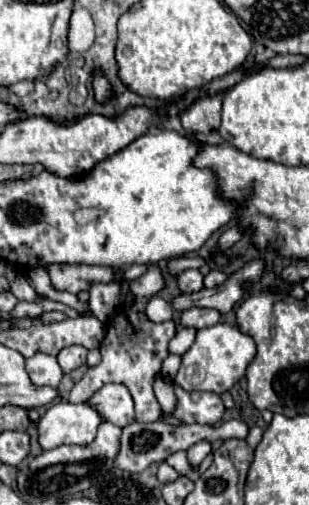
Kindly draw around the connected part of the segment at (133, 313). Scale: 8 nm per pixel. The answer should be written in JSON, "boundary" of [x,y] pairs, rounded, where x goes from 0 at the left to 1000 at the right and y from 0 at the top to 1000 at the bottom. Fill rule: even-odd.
{"boundary":[[[489,523],[482,535],[456,550],[443,550],[417,562],[417,578],[430,582],[430,598],[398,602],[372,618],[366,634],[353,638],[346,665],[340,665],[333,681],[320,685],[320,697],[327,697],[333,713],[327,713],[327,721],[288,729],[275,737],[275,745],[236,764],[236,772],[223,776],[230,796],[275,796],[320,768],[333,768],[353,756],[372,756],[372,760],[405,760],[417,768],[424,784],[443,788],[437,820],[443,820],[450,836],[508,836],[508,832],[521,832],[521,804],[515,804],[515,796],[502,788],[502,776],[495,776],[495,752],[521,737],[528,713],[547,705],[540,681],[566,665],[573,650],[566,650],[560,634],[540,634],[540,638],[521,638],[521,642],[489,638],[469,622],[469,606],[528,570],[534,570],[534,547],[528,547],[528,539],[508,523]]]}

